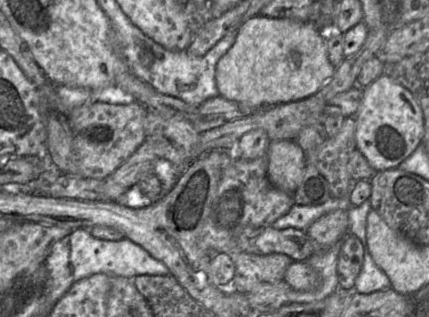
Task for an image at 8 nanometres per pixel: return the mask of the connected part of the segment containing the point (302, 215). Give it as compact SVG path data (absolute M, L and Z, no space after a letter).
M349 197L333 198L317 205L303 205L294 203L289 211L272 223L275 229L295 228L306 230L321 216L337 209L347 210L351 206Z

